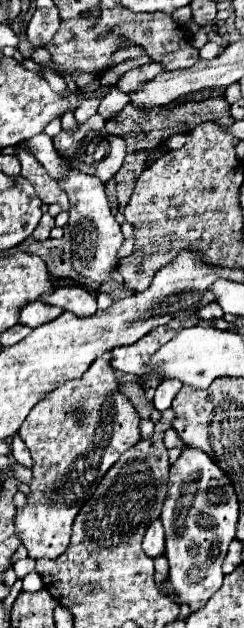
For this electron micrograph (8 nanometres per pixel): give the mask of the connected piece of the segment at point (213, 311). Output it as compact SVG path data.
M210 302L210 304L204 306L202 310L198 310L198 316L200 316L202 320L216 320L216 318L222 318L224 312L222 312L220 306L216 306L216 302Z

